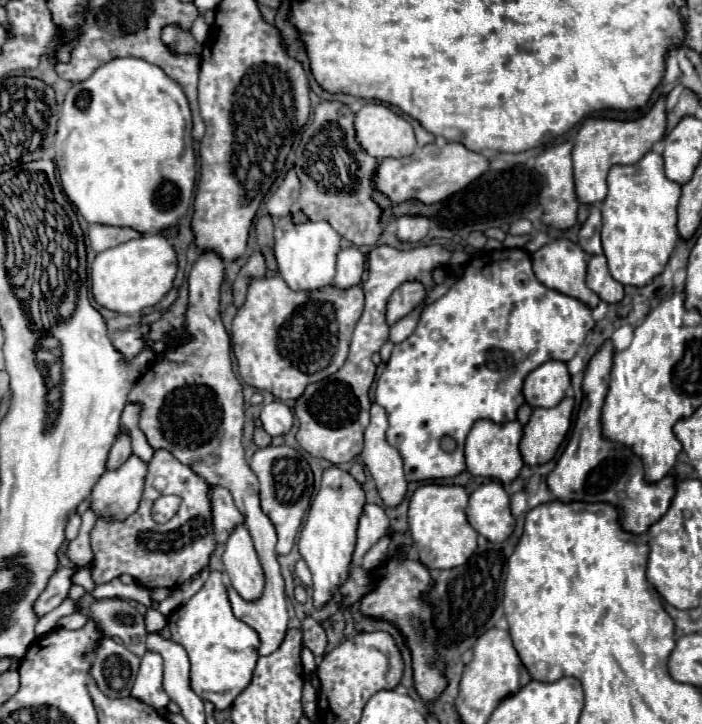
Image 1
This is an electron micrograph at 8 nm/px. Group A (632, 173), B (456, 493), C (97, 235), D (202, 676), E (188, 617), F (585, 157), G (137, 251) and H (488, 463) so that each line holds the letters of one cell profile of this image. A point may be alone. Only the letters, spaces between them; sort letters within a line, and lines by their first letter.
A
B
C
D E
F
G
H

